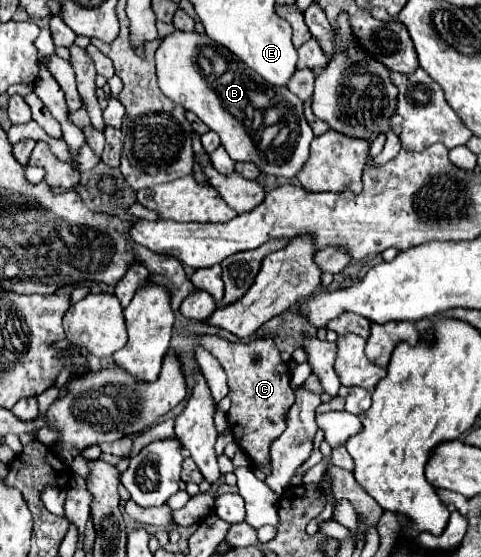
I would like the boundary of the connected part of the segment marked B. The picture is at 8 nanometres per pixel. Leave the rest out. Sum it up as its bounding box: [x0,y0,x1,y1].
[155,31,313,177]

